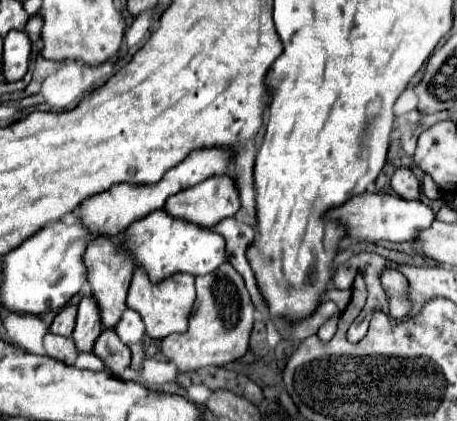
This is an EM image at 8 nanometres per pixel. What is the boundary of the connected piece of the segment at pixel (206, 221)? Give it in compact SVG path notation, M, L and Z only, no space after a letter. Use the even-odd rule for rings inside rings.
M214 175L194 187L188 187L188 189L168 197L164 209L174 217L184 217L186 221L198 223L202 227L214 227L214 225L218 225L218 221L232 217L240 209L240 193L230 175Z

